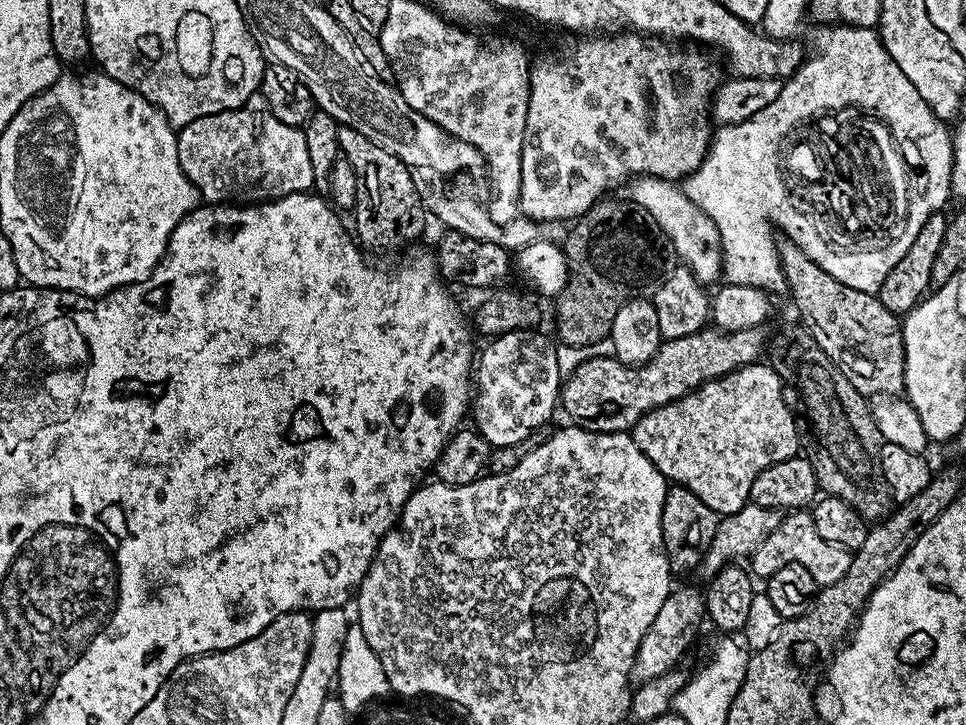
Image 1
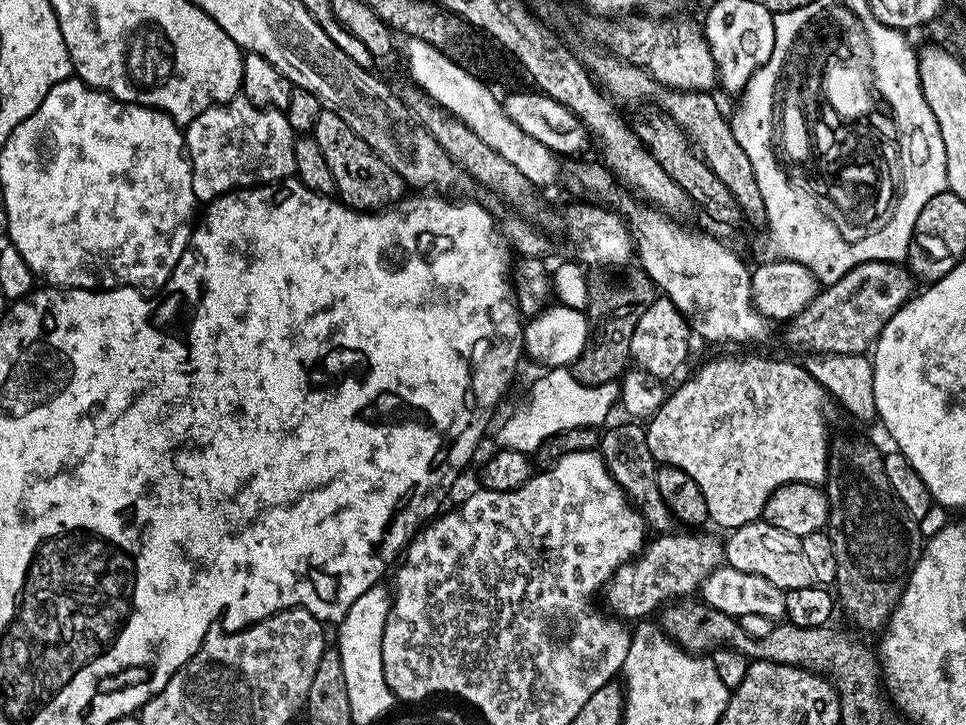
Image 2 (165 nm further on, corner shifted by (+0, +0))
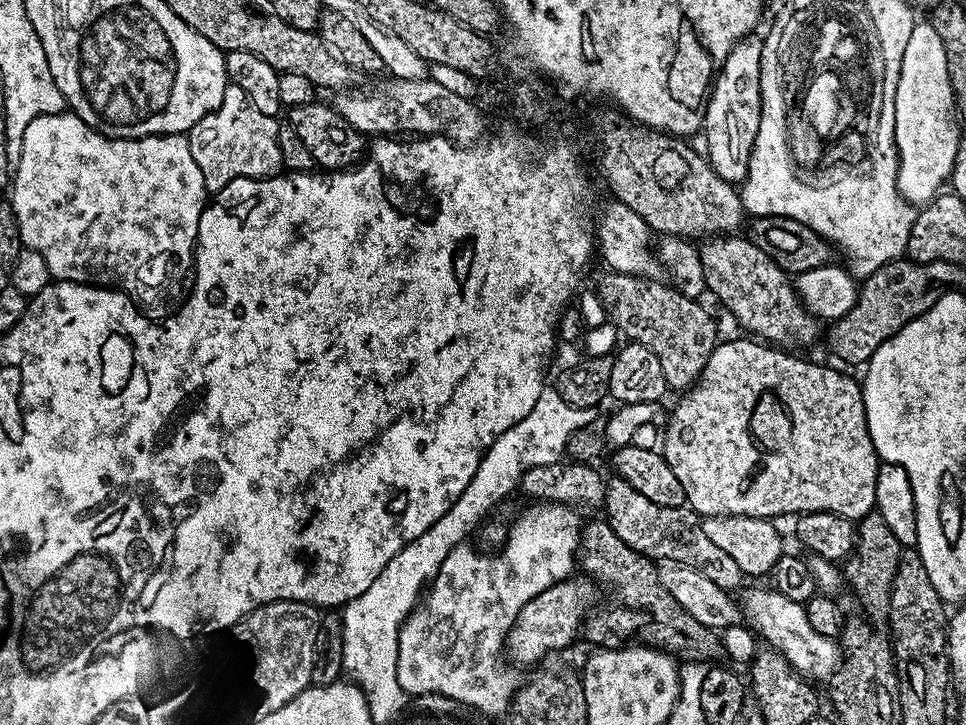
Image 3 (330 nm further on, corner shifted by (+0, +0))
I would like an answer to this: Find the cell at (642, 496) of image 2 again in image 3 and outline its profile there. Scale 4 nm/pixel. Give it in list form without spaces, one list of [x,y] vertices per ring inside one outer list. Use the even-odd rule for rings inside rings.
[[[612,476],[605,483],[602,506],[611,529],[636,553],[654,562],[666,561],[696,569],[700,574],[706,574],[706,578],[716,586],[731,592],[737,591],[736,588],[744,582],[741,567],[730,554],[723,552],[707,537],[703,519],[687,505],[660,507],[656,502],[651,502],[650,498],[643,497],[624,479]]]

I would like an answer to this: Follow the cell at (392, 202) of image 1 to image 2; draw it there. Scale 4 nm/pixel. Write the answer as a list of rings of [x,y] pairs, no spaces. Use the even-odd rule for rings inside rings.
[[[322,110],[312,127],[310,135],[317,140],[322,157],[325,158],[336,183],[335,195],[347,207],[357,208],[360,212],[378,212],[391,208],[397,200],[405,195],[406,185],[397,172],[380,156],[373,152],[336,112]]]

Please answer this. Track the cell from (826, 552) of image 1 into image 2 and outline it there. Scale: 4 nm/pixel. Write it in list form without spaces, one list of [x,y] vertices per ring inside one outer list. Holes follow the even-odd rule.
[[[762,518],[727,533],[724,558],[727,567],[746,574],[758,574],[758,578],[766,578],[766,582],[774,582],[774,586],[785,590],[798,590],[814,584],[810,562],[806,562],[806,554],[802,554],[801,537],[786,534],[786,530],[778,530],[778,526],[770,526]]]

